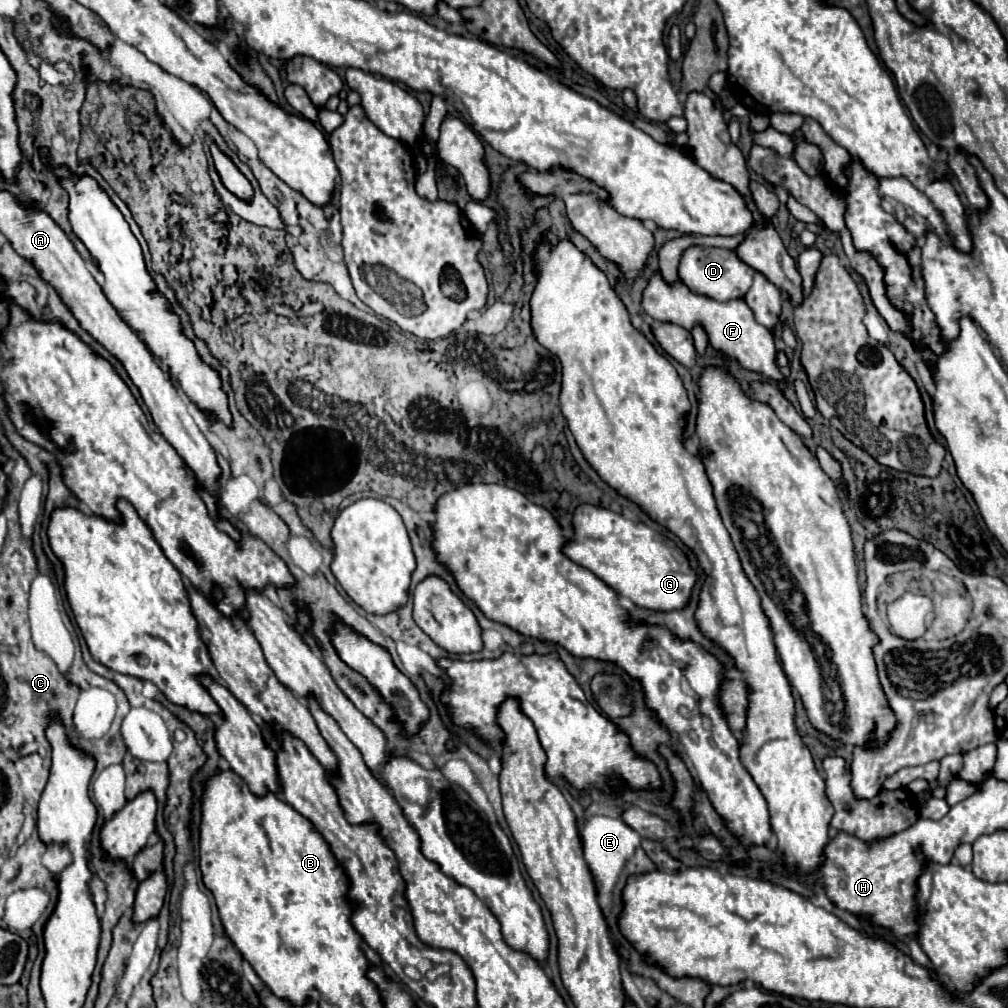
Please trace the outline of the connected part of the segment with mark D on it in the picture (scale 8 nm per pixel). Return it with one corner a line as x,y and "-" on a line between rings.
692,246
682,254
680,266
680,280
688,286
690,292
708,296
712,300
734,300
734,298
744,298
744,294
752,286
752,276
754,268
744,264
732,250
726,248
706,248
706,246

